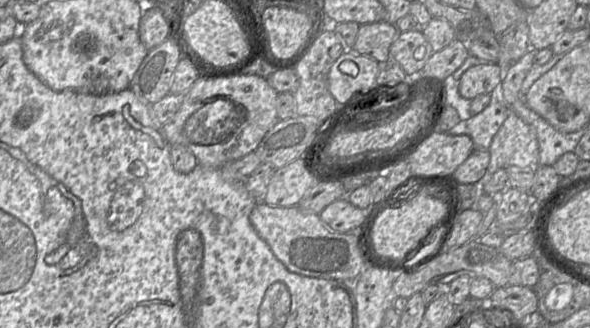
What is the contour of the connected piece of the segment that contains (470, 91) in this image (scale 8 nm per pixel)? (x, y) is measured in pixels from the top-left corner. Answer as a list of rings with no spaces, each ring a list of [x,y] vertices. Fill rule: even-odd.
[[[481,62],[467,69],[459,80],[459,93],[468,100],[498,92],[504,69],[498,63]]]

